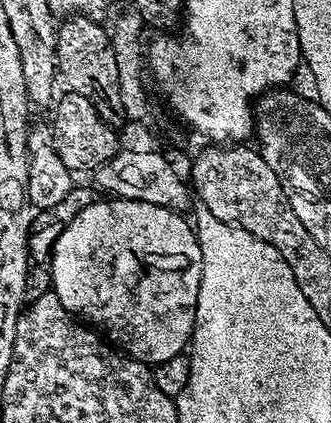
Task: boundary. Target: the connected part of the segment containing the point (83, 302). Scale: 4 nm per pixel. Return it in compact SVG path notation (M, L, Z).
M98 199L92 205L84 205L80 213L74 215L72 222L61 228L60 234L57 235L56 241L52 245L50 289L56 293L66 311L81 322L87 323L93 330L99 331L113 346L119 347L125 354L134 360L144 362L149 367L162 363L166 359L174 359L174 355L185 352L189 348L192 331L196 327L196 304L200 294L204 256L200 250L200 240L196 238L195 228L191 224L188 226L180 217L183 216L179 212L141 201Z

